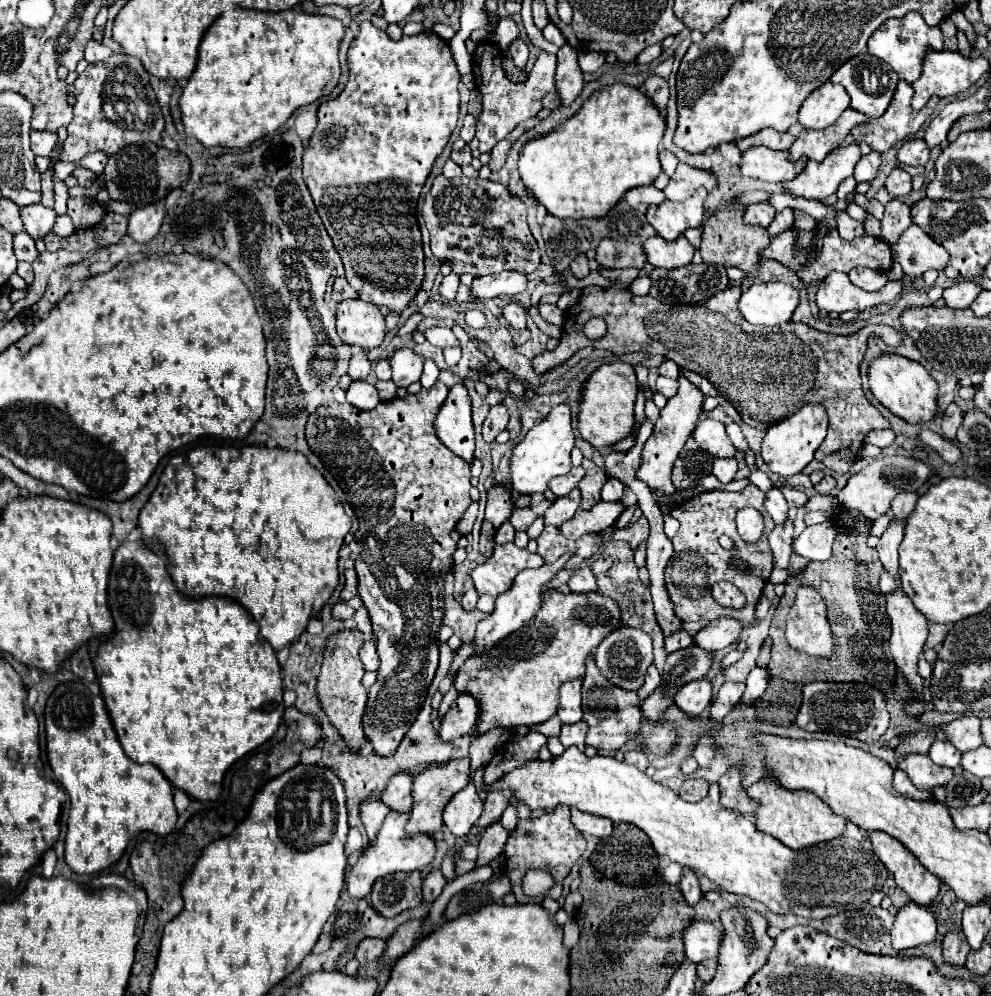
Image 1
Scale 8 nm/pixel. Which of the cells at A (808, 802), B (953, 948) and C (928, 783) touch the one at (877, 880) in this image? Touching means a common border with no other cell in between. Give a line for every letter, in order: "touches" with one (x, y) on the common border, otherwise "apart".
A: touches (787, 845)
B: apart
C: apart

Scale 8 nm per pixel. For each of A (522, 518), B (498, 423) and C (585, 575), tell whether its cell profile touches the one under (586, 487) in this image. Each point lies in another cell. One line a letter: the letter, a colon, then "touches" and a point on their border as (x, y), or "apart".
A: apart
B: apart
C: apart

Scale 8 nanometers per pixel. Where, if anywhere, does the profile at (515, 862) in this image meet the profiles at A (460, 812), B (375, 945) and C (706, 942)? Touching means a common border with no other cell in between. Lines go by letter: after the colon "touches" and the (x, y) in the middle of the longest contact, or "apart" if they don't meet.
A: apart
B: apart
C: apart

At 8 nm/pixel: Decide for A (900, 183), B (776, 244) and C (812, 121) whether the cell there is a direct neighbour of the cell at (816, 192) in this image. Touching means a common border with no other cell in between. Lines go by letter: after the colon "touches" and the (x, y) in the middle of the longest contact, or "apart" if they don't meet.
A: apart
B: apart
C: apart

